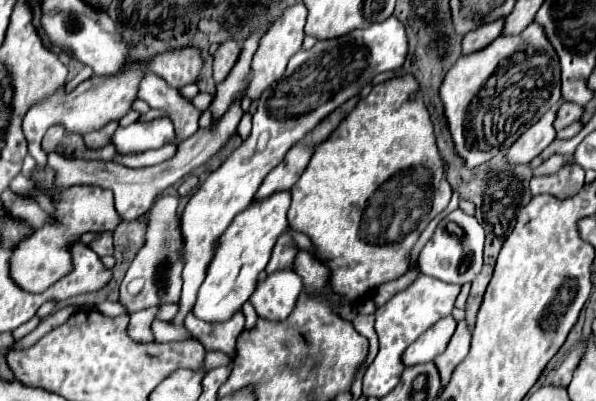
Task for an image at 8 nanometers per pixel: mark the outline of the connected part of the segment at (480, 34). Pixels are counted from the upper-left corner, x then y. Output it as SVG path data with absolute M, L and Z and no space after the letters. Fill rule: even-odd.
M504 17L474 29L474 33L466 33L462 41L462 53L468 55L468 53L484 49L488 43L492 43L502 33L502 29L504 29Z

